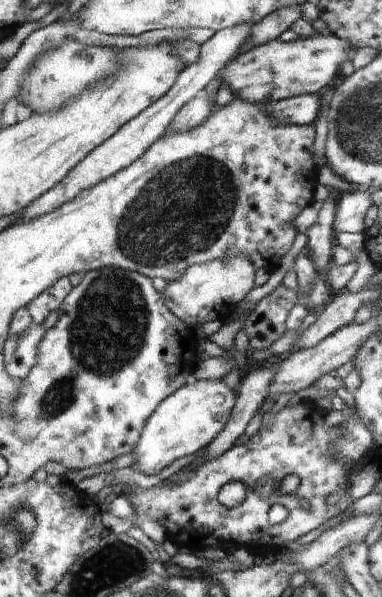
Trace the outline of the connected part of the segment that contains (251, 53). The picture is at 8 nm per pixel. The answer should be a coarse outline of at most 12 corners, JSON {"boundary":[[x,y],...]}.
{"boundary":[[332,33],[278,38],[220,72],[266,105],[331,87],[354,48]]}

